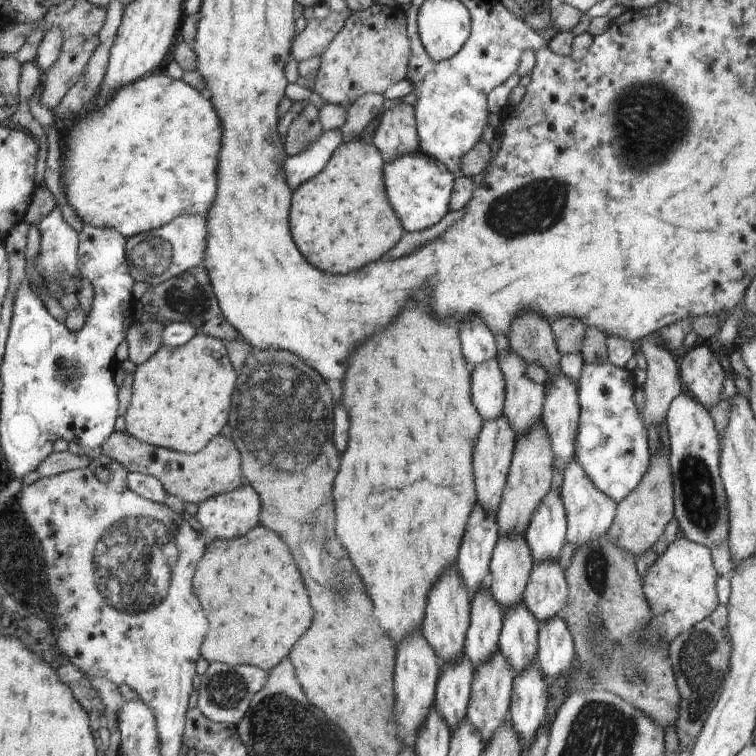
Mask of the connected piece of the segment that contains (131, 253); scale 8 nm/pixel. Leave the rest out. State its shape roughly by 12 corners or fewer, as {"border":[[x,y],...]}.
{"border":[[177,216],[125,244],[153,287],[205,263],[205,217]]}

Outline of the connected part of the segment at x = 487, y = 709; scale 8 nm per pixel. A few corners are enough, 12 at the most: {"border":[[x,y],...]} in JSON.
{"border":[[500,648],[474,675],[468,715],[481,737],[506,720],[513,665]]}

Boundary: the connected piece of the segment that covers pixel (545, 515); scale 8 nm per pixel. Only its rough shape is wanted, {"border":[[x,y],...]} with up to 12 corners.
{"border":[[553,488],[524,536],[533,560],[558,560],[568,516]]}

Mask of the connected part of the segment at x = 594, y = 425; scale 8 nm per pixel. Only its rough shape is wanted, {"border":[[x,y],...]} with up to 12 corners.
{"border":[[583,363],[576,459],[618,503],[648,468],[634,378]]}

